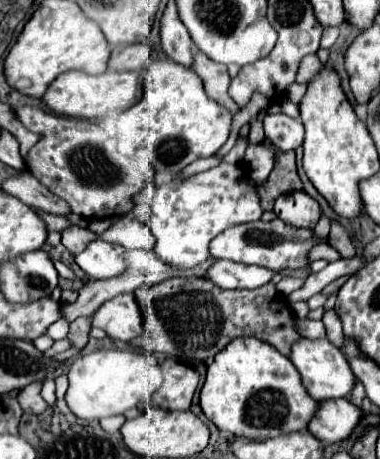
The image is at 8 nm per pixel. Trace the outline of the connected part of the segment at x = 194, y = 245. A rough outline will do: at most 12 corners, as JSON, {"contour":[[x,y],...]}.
{"contour":[[220,163],[158,187],[154,253],[196,267],[208,243],[260,219],[244,167]]}

